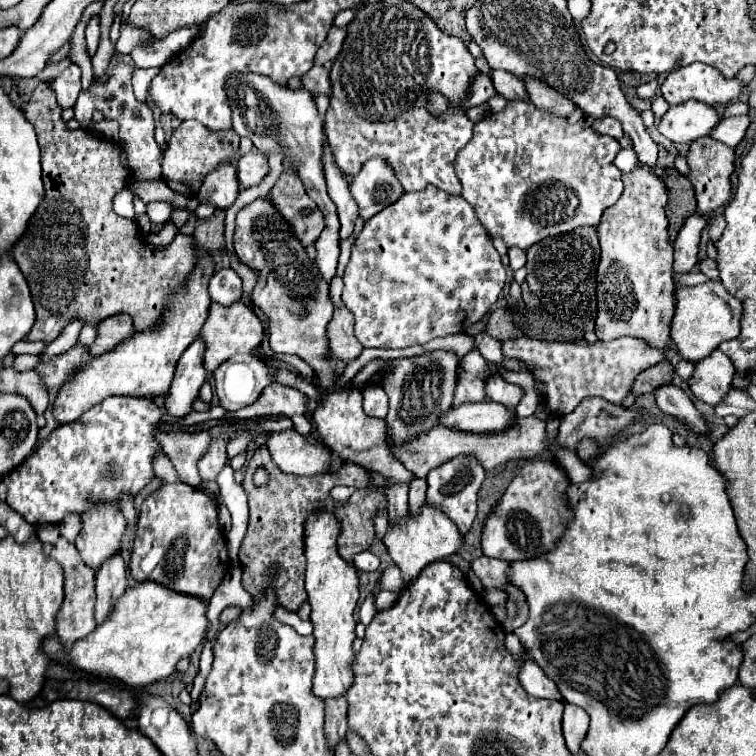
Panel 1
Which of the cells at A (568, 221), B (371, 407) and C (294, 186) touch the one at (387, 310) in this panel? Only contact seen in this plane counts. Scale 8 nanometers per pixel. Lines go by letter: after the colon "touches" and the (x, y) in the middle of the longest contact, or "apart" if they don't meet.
A: touches (477, 215)
B: apart
C: apart

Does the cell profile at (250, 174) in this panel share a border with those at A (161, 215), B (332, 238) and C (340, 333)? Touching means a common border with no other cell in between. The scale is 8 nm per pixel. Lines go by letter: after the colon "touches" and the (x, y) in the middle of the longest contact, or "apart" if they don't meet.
A: apart
B: touches (260, 151)
C: apart

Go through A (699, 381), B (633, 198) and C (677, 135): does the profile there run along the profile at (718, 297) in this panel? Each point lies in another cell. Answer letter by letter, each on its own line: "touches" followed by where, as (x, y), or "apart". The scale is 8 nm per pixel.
A: touches (706, 356)
B: touches (672, 318)
C: apart

